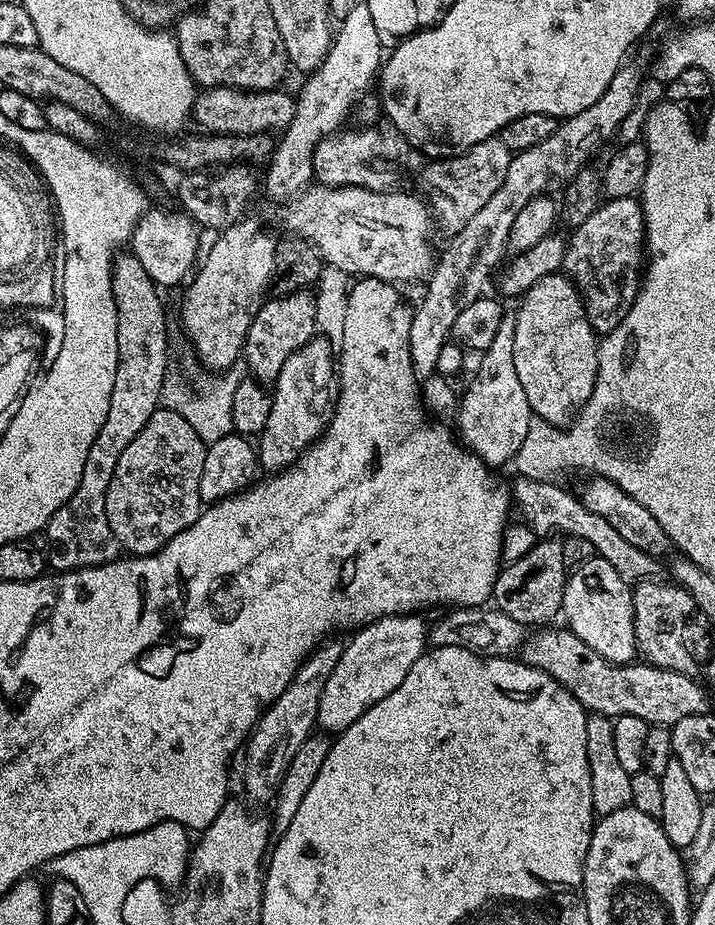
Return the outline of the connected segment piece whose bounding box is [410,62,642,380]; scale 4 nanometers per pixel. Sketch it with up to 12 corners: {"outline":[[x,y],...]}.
{"outline":[[621,64],[594,106],[515,153],[449,240],[412,313],[411,362],[435,375],[457,317],[485,295],[530,198],[564,186],[637,104]]}

